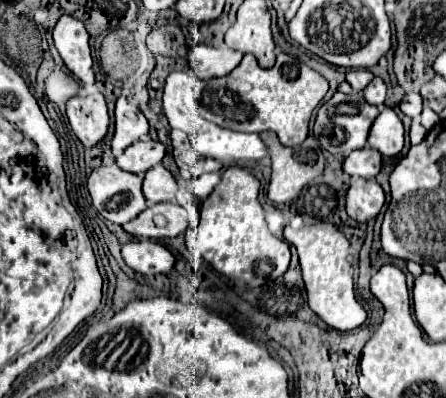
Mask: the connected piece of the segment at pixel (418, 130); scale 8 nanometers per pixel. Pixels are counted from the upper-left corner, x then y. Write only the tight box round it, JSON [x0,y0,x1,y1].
[409,118,427,145]

